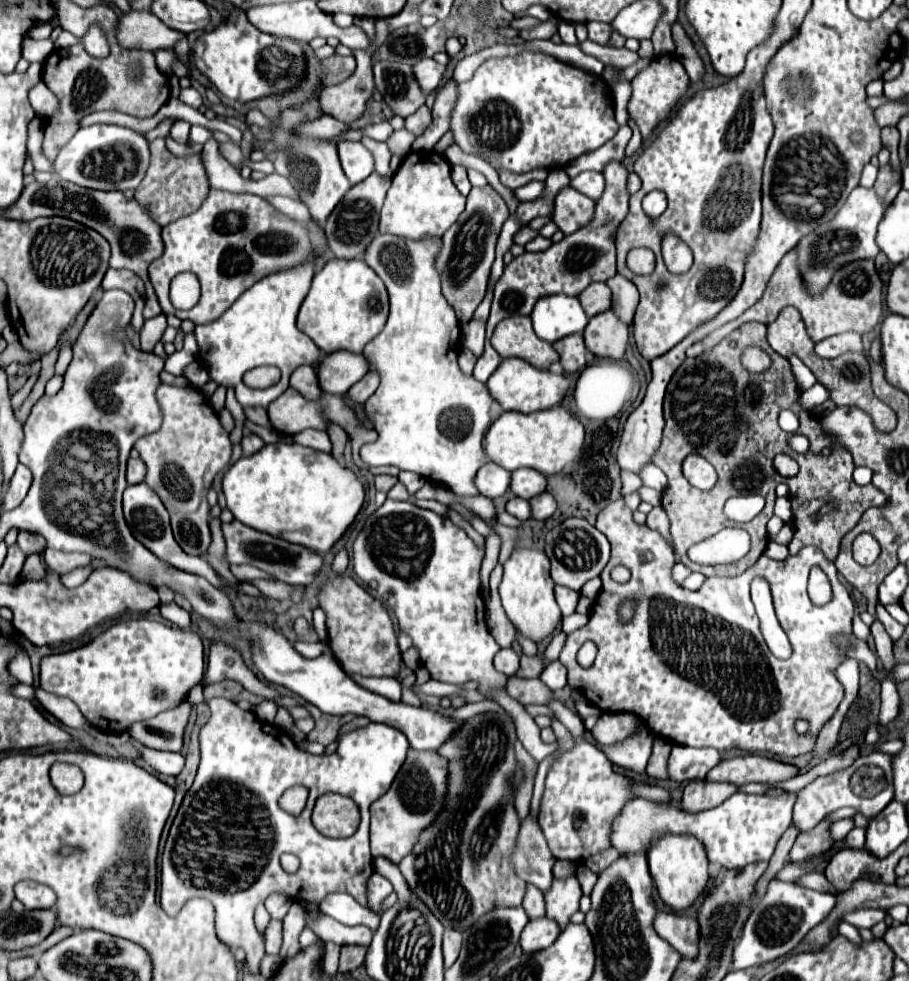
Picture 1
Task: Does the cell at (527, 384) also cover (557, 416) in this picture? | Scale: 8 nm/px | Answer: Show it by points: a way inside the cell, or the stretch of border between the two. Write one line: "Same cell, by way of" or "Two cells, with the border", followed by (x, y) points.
Two cells, with the border (502, 411), (519, 411), (523, 414), (531, 414), (531, 412), (547, 410), (547, 408), (552, 408), (553, 406), (561, 405)

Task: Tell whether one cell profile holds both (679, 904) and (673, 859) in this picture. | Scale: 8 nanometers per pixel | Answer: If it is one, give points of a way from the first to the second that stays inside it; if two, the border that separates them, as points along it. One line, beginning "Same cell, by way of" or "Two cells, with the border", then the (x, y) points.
Same cell, by way of (680, 881)

